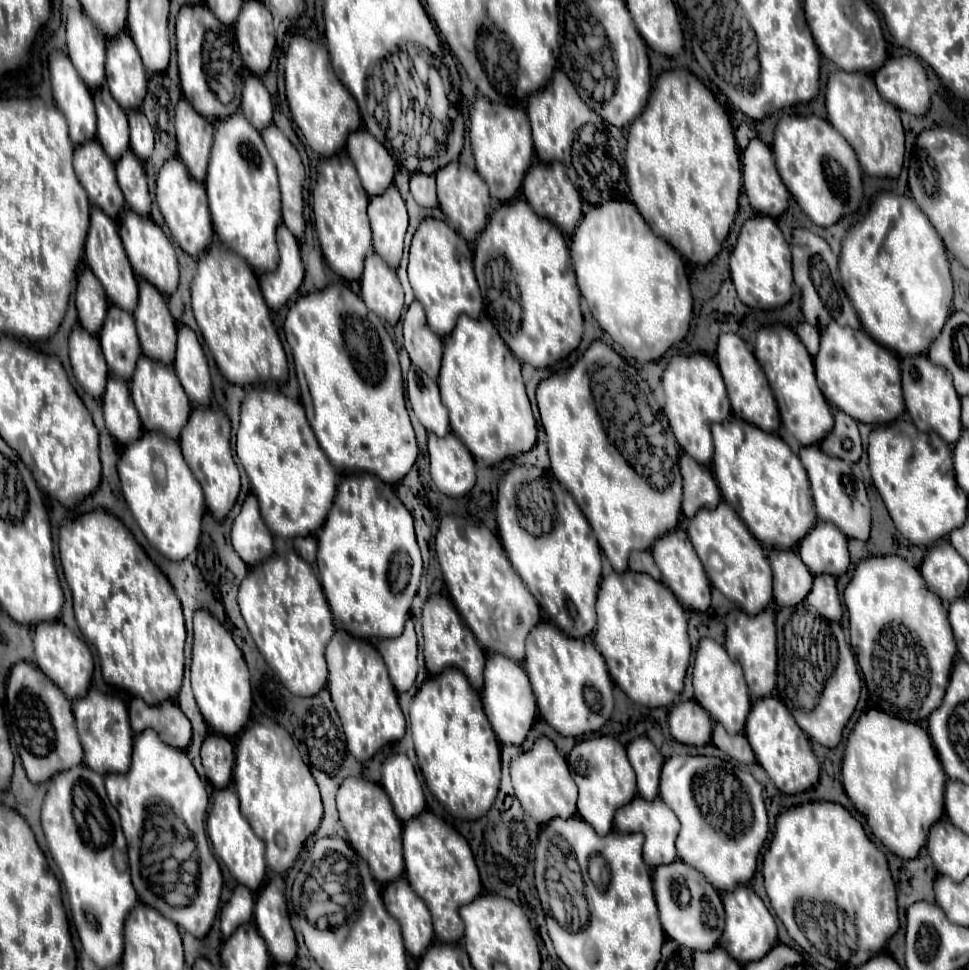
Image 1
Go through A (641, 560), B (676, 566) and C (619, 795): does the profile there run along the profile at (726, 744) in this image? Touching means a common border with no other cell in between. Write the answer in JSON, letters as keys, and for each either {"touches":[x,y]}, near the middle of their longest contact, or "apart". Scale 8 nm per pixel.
{"A":"apart","B":"apart","C":"apart"}

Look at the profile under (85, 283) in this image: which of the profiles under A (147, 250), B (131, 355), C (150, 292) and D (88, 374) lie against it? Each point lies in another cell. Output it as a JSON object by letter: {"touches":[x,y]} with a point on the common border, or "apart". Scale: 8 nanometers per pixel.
{"A":"apart","B":{"touches":[103,319]},"C":"apart","D":{"touches":[86,329]}}

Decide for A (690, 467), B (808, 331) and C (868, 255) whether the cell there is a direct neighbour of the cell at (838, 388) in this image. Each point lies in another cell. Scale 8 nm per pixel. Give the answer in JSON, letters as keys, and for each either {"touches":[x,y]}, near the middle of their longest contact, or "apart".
{"A":"apart","B":{"touches":[819,343]},"C":{"touches":[880,344]}}

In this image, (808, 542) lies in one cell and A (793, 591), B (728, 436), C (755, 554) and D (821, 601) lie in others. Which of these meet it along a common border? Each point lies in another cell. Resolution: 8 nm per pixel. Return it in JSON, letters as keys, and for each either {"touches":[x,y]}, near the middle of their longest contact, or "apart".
{"A":{"touches":[803,562]},"B":{"touches":[806,534]},"C":"apart","D":{"touches":[825,573]}}

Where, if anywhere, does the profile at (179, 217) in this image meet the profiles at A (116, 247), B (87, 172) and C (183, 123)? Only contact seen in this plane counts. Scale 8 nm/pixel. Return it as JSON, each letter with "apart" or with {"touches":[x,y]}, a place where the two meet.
{"A":"apart","B":"apart","C":{"touches":[188,169]}}

